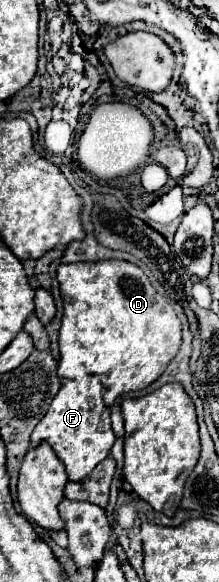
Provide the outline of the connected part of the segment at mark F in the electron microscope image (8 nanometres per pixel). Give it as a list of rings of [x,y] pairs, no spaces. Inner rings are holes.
[[[78,377],[64,381],[48,413],[40,419],[32,433],[32,445],[38,447],[42,441],[46,441],[66,465],[70,481],[82,481],[100,461],[110,455],[110,449],[116,441],[116,435],[110,427],[110,409],[106,407],[102,395],[104,387],[98,377]]]

